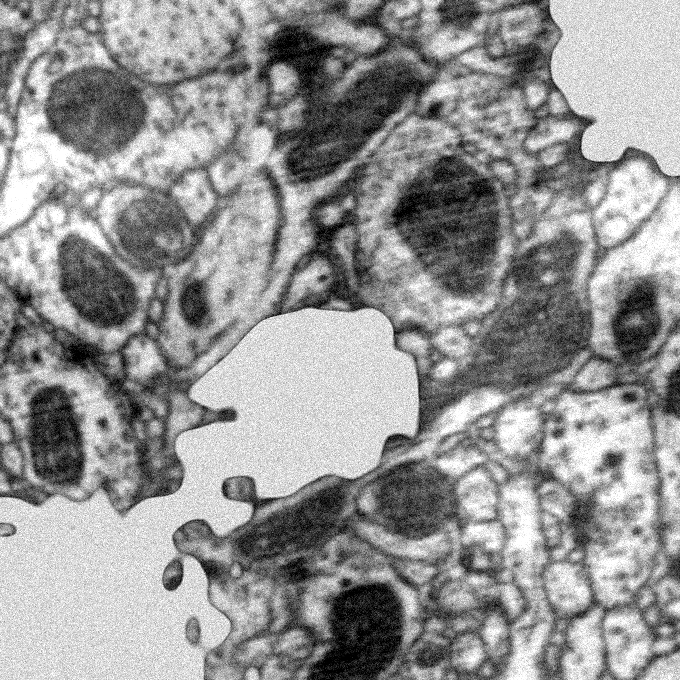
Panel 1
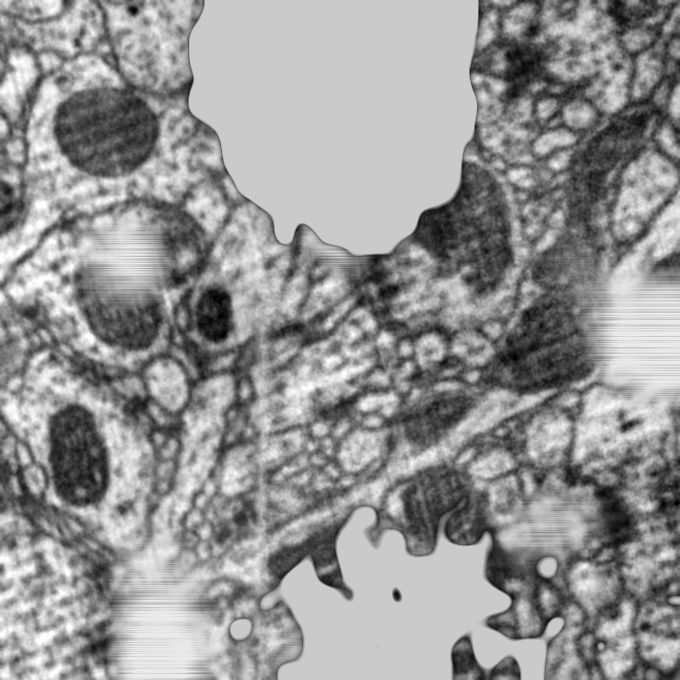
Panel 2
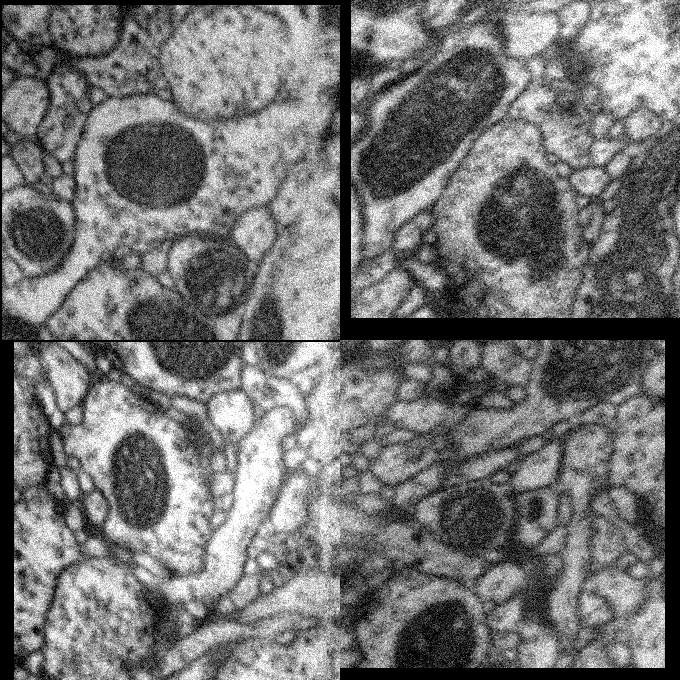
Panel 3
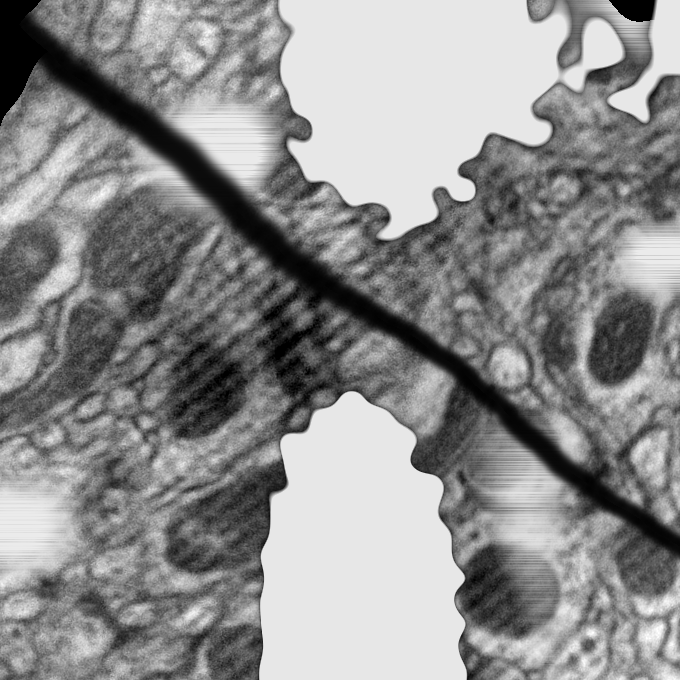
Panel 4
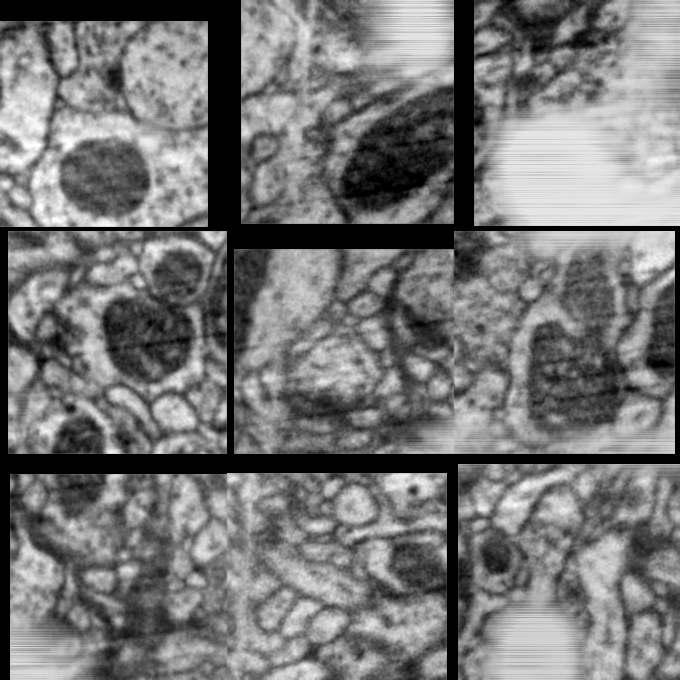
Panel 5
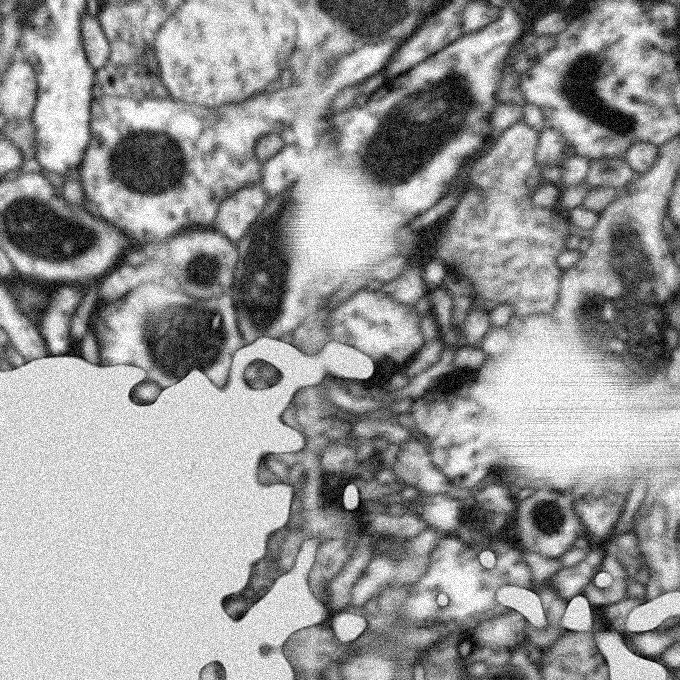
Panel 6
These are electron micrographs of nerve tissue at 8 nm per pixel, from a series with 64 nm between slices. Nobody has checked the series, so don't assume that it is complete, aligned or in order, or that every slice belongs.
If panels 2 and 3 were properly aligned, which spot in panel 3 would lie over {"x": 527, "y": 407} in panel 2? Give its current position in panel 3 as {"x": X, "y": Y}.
{"x": 563, "y": 421}

